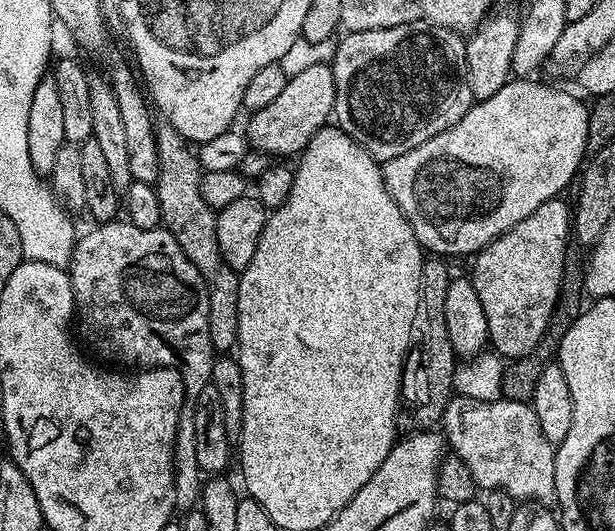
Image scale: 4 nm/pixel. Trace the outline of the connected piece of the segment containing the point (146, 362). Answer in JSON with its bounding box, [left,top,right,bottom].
[68,219,216,510]

